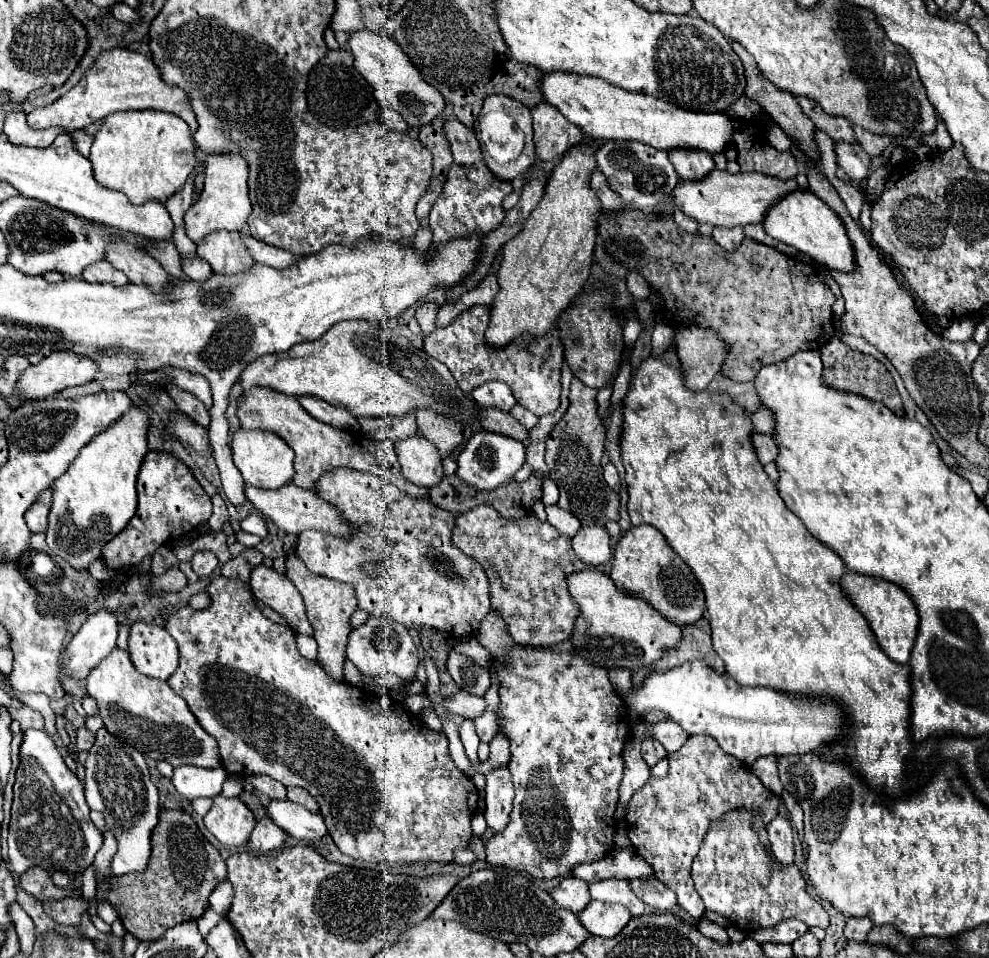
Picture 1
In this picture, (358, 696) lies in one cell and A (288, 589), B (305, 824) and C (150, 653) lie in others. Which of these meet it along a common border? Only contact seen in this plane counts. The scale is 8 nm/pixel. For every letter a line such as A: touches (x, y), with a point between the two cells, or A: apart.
A: touches (251, 590)
B: touches (323, 821)
C: touches (177, 649)

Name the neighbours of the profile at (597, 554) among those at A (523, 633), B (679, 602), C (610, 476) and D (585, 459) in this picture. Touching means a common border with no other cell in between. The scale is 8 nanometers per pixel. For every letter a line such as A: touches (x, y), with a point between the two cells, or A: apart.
A: touches (576, 555)
B: touches (613, 552)
C: apart
D: touches (593, 525)

